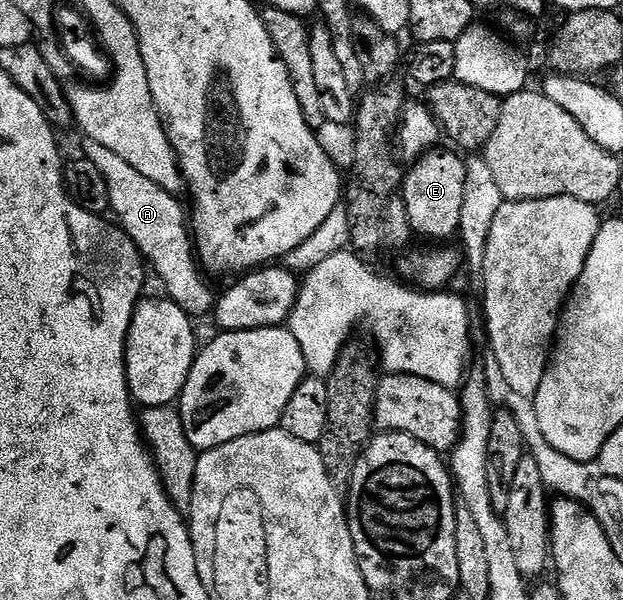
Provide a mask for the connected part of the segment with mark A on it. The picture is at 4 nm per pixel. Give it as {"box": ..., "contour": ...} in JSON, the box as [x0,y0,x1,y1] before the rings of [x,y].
{"box":[82,140,213,319],"contour":[[[84,140],[82,144],[82,156],[88,157],[93,167],[101,171],[105,187],[109,187],[110,212],[115,213],[114,220],[129,235],[129,239],[133,239],[150,272],[152,269],[159,276],[164,289],[162,292],[173,303],[177,303],[177,307],[181,307],[181,311],[185,311],[188,317],[198,319],[206,313],[208,316],[213,309],[213,293],[211,297],[211,289],[203,278],[205,273],[197,260],[197,250],[189,232],[189,217],[186,212],[183,214],[180,198],[145,179],[141,171],[129,167],[125,159],[101,147],[101,143]]]}

